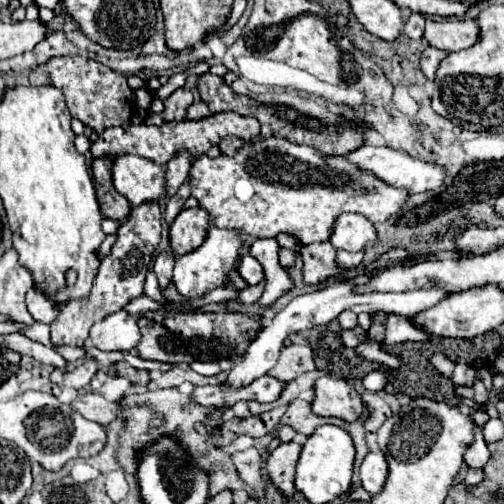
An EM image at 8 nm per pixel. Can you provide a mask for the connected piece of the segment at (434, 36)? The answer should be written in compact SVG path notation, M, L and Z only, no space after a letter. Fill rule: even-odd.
M443 19L443 21L431 21L425 23L423 37L431 47L445 49L445 51L459 51L467 49L477 39L477 23L465 21L465 19Z

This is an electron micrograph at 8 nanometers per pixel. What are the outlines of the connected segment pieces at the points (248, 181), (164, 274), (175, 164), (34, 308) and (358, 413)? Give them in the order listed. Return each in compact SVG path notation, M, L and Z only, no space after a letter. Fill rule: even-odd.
M269 137L265 141L255 139L247 143L243 149L239 149L233 157L219 155L215 159L209 159L207 155L203 155L193 163L189 181L191 195L197 197L201 207L209 213L211 225L237 229L239 233L247 233L259 239L277 237L277 233L285 231L289 235L295 235L301 241L301 245L327 241L331 227L341 213L361 213L371 223L387 221L393 213L401 209L409 195L407 189L391 187L377 179L373 173L359 171L345 157L325 157L313 147L295 145L279 137Z
M161 253L161 255L155 259L153 271L155 271L157 279L159 279L159 287L161 287L161 289L165 289L165 287L171 283L173 263L175 263L175 255L173 255L173 253Z
M181 151L177 153L169 163L167 163L167 171L165 171L165 179L167 179L167 197L175 195L177 189L181 187L181 183L185 181L185 177L189 175L189 167L191 167L191 155Z
M31 287L31 291L27 291L25 297L27 309L31 313L31 317L39 323L53 323L61 311L61 305L55 301L55 297L51 293L43 293L37 287Z
M321 377L315 383L313 413L321 417L339 417L347 423L369 419L369 407L363 403L355 387L337 377Z

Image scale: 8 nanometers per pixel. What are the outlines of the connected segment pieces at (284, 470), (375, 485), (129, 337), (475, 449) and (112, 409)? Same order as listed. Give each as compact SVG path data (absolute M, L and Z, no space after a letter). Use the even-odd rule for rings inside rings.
M289 441L289 443L281 443L267 459L267 475L271 479L271 483L287 497L291 497L295 493L295 467L299 461L299 453L301 453L301 445Z
M369 451L361 463L361 469L359 469L359 479L361 479L361 485L367 493L375 495L383 489L385 485L385 479L387 479L387 461L385 461L385 455L383 451Z
M117 311L95 323L89 331L89 339L101 351L131 351L141 339L137 321L137 315Z
M473 422L473 443L471 447L465 451L465 461L469 467L483 467L489 459L489 449L487 449L487 443L483 439L483 427L481 425L475 425Z
M83 393L77 395L75 401L71 401L71 405L89 421L97 421L97 423L111 423L117 419L117 411L119 411L119 403L107 401L103 399L99 393Z

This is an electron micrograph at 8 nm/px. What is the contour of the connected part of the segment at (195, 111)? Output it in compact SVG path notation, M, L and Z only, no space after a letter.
M197 101L187 109L187 119L203 119L203 117L209 117L209 115L211 115L211 111L203 101Z

